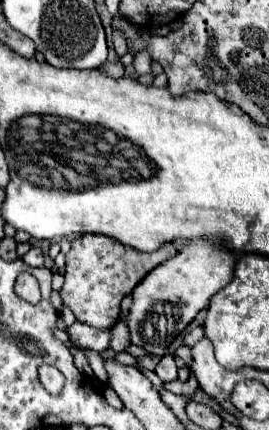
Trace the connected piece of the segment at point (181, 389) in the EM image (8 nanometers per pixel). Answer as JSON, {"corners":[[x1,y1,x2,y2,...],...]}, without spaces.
{"corners":[[193,373,190,374,185,382,176,379,175,381,164,383,166,390,179,395,192,395,198,386,198,381,195,379]]}

